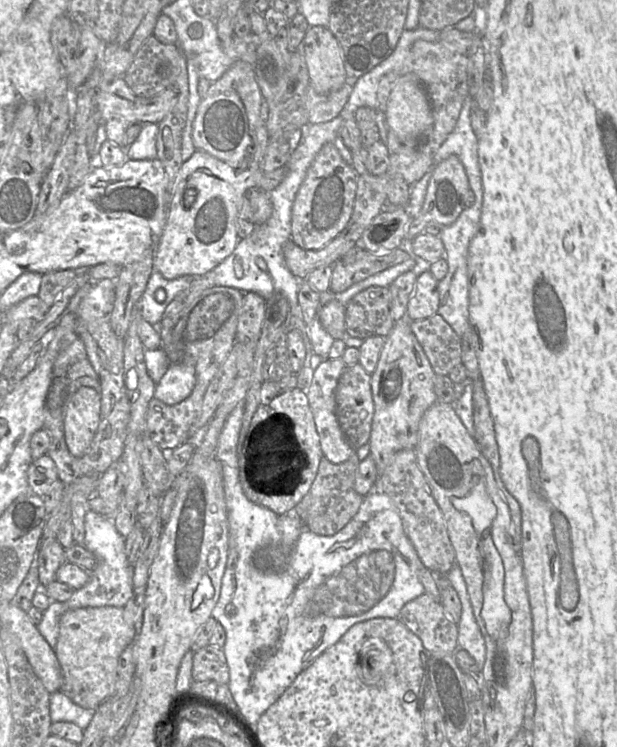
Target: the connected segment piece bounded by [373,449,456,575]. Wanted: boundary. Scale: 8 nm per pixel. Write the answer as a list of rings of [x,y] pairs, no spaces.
[[[414,449],[396,452],[384,472],[379,475],[373,491],[387,495],[396,508],[404,532],[415,548],[423,565],[436,575],[445,575],[456,564],[444,516],[434,500],[429,484],[419,468]]]

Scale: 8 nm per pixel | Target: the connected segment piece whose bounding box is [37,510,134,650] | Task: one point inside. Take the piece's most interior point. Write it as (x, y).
(111, 583)

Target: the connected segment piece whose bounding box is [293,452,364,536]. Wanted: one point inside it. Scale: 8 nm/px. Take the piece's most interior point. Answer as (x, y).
(332, 501)

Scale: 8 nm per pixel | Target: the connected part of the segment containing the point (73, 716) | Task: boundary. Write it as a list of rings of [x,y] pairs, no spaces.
[[[62,691],[50,695],[49,706],[52,723],[71,722],[82,730],[87,728],[95,712],[95,710],[84,709],[75,704]]]

